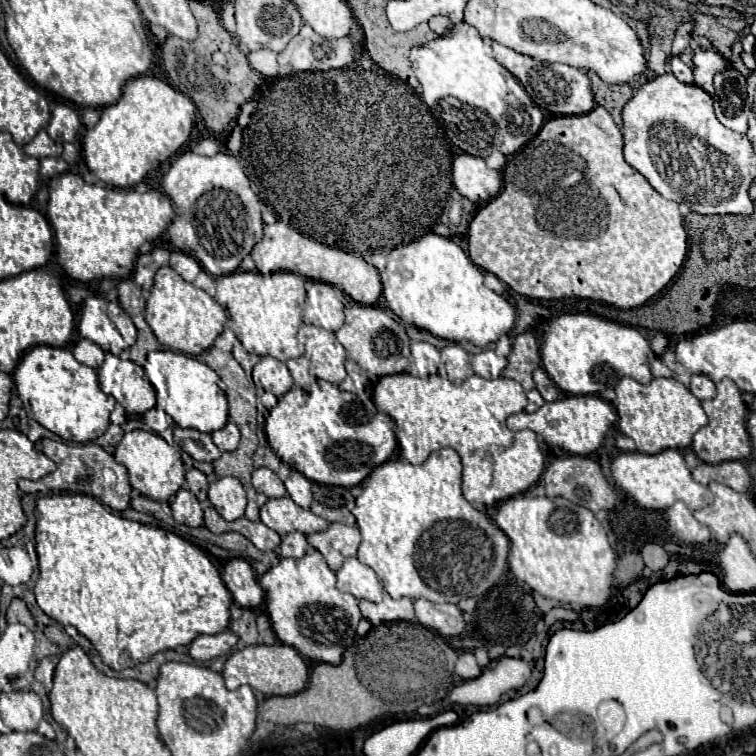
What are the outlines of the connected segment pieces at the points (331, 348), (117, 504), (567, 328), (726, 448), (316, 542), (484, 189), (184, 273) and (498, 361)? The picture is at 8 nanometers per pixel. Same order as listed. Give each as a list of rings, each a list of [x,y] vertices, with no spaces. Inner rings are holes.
[[[304,326],[302,330],[306,334],[306,358],[310,360],[312,376],[340,384],[346,378],[344,346],[336,340],[334,332],[328,332],[324,328]]]
[[[50,438],[40,440],[40,448],[50,460],[56,462],[58,468],[52,474],[40,478],[38,482],[20,480],[18,488],[22,492],[26,492],[26,494],[34,494],[34,492],[78,492],[78,494],[94,496],[96,500],[100,500],[102,504],[106,504],[118,512],[130,508],[132,486],[128,482],[128,472],[104,448],[100,448],[96,444],[64,444],[64,442],[56,442]]]
[[[562,314],[550,324],[540,356],[544,370],[560,390],[568,394],[598,394],[604,388],[614,388],[624,376],[630,376],[640,384],[652,382],[648,352],[650,344],[646,338],[630,326],[592,314]]]
[[[724,378],[722,382],[716,384],[718,394],[712,400],[704,400],[702,408],[708,414],[710,422],[708,426],[700,428],[694,434],[694,452],[700,460],[708,462],[708,464],[720,464],[726,460],[742,460],[742,458],[750,458],[752,454],[752,442],[750,442],[750,434],[746,430],[746,418],[748,418],[748,408],[742,400],[742,392],[738,390],[738,386]]]
[[[334,522],[324,532],[314,532],[308,536],[308,542],[326,558],[332,570],[340,570],[346,558],[356,556],[362,542],[358,526],[346,526]]]
[[[460,154],[454,160],[452,180],[456,190],[474,204],[484,204],[502,190],[502,174],[488,168],[484,158],[470,154]]]
[[[172,252],[172,256],[170,256],[170,266],[172,266],[186,282],[194,282],[196,276],[198,276],[198,272],[202,270],[200,264],[198,264],[192,256],[188,256],[188,254],[184,254],[184,252]]]
[[[482,350],[472,356],[472,368],[482,378],[498,378],[506,366],[506,358],[496,356],[494,350]]]

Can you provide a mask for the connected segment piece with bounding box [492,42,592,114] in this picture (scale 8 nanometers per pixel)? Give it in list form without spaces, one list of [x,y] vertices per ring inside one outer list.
[[[492,42],[492,50],[494,50],[494,60],[520,80],[520,84],[526,88],[528,96],[542,110],[552,112],[552,114],[586,114],[590,110],[592,90],[590,90],[590,80],[582,70],[566,66],[566,64],[538,62],[538,60],[518,54],[498,42]]]

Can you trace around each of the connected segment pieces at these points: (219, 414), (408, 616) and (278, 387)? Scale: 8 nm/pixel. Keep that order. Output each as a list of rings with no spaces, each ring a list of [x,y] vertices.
[[[158,350],[148,354],[144,371],[152,386],[156,388],[156,400],[158,400],[156,406],[162,408],[168,416],[172,416],[172,420],[180,428],[194,428],[212,434],[224,428],[224,424],[228,422],[228,402],[218,386],[220,378],[204,362],[198,362],[192,356],[184,356],[182,352]]]
[[[388,594],[380,604],[360,600],[360,612],[366,620],[370,620],[374,626],[380,622],[392,622],[392,620],[414,620],[414,606],[410,598],[394,600]]]
[[[262,356],[252,370],[252,376],[256,386],[264,388],[266,392],[272,392],[278,398],[292,388],[292,376],[288,374],[286,364],[276,358]]]

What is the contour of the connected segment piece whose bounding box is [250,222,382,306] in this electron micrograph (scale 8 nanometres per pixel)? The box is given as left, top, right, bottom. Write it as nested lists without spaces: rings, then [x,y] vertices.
[[[282,222],[264,226],[264,238],[252,248],[250,256],[256,262],[256,268],[260,274],[272,274],[272,272],[286,270],[286,272],[294,272],[294,274],[300,274],[300,276],[306,276],[312,280],[328,282],[328,284],[338,286],[354,302],[364,304],[364,306],[374,306],[382,294],[380,274],[364,258],[360,258],[356,254],[348,254],[338,248],[324,246],[320,242],[314,242],[314,240],[302,236],[300,232],[288,228]]]

